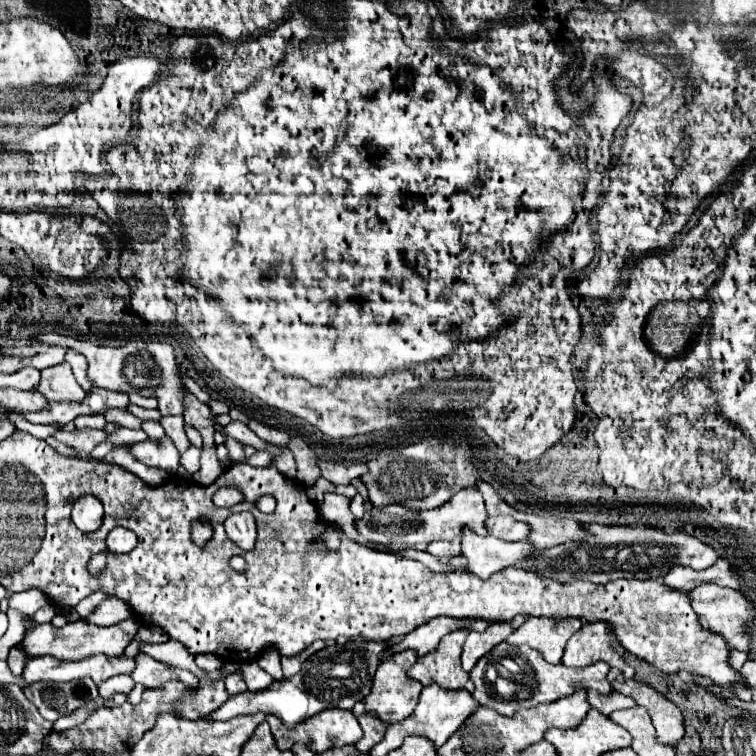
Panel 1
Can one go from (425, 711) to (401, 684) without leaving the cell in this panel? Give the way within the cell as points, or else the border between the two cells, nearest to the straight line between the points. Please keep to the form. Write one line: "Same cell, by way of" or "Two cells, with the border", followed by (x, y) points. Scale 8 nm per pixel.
Two cells, with the border (389, 725), (401, 722), (414, 712), (423, 687)

